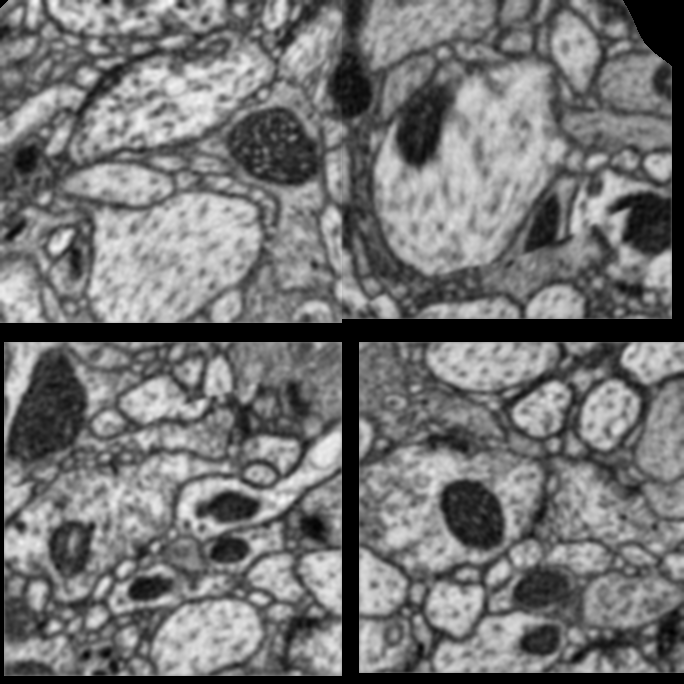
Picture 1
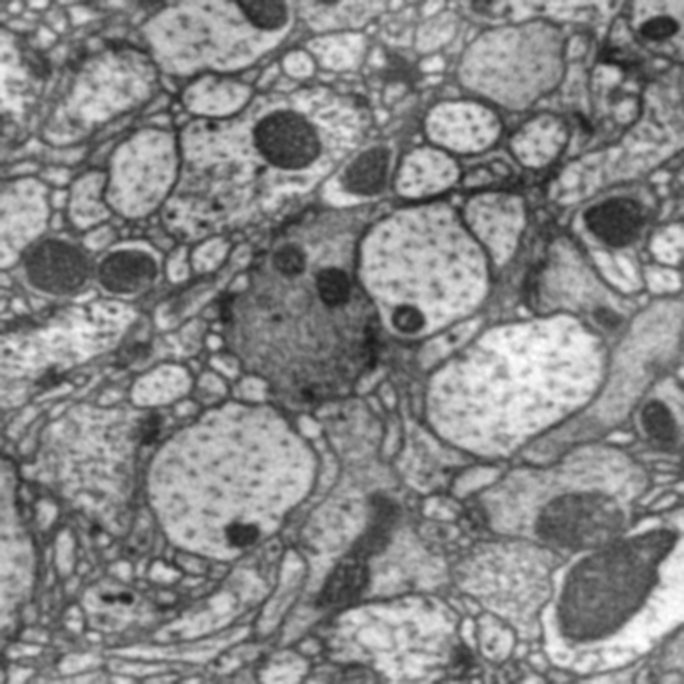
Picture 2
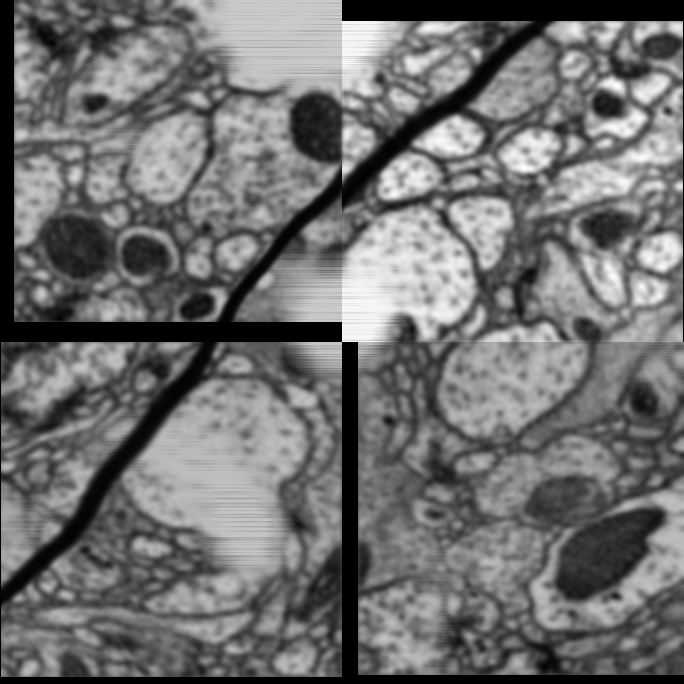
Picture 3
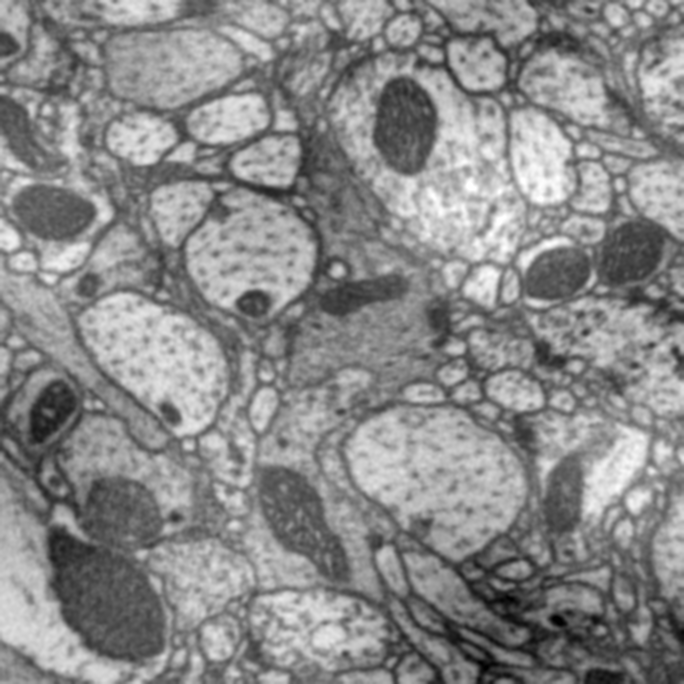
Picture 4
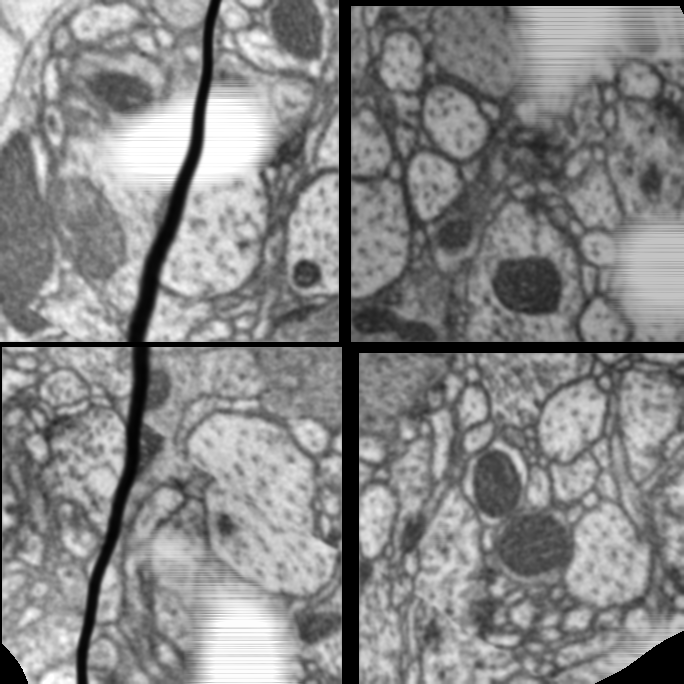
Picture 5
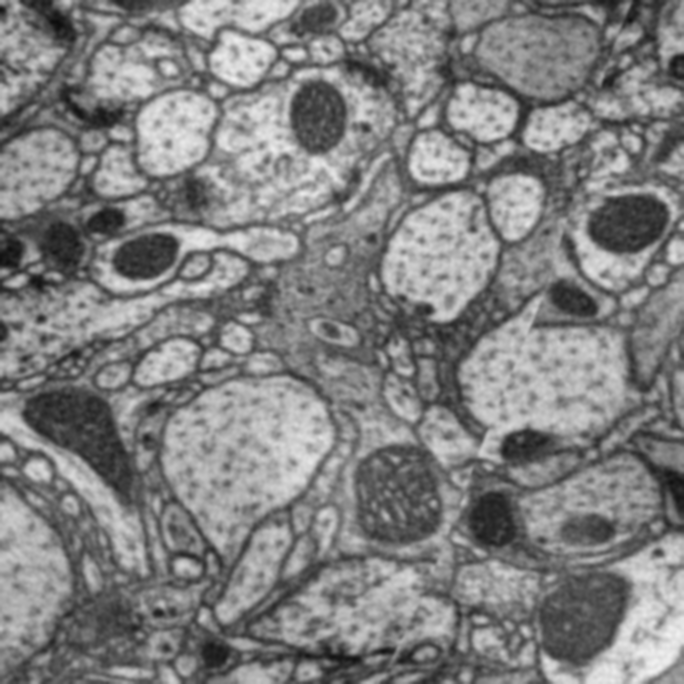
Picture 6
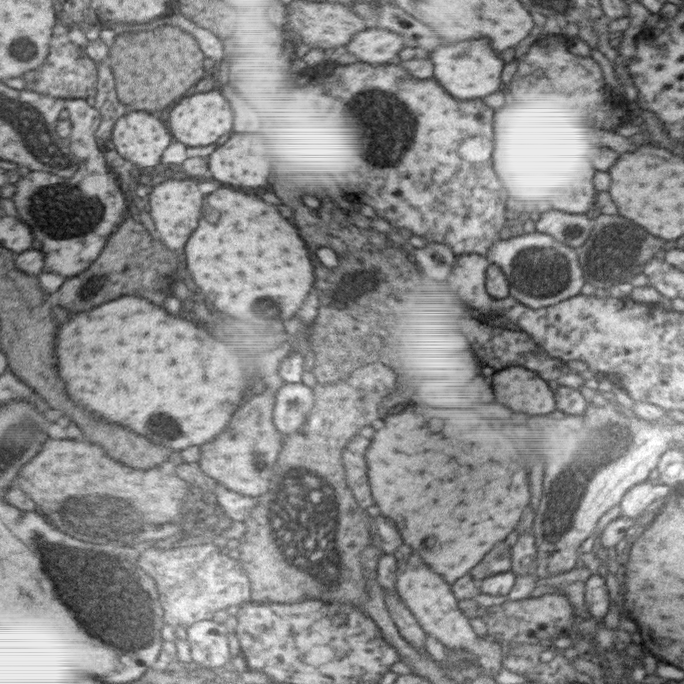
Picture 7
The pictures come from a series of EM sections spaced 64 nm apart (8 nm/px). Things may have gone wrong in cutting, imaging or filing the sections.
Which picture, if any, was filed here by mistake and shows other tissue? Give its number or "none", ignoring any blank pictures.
none

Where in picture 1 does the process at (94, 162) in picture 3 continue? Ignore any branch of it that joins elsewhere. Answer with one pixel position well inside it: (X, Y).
(270, 574)

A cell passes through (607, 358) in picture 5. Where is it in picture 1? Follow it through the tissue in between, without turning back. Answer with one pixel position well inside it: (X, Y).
(452, 605)

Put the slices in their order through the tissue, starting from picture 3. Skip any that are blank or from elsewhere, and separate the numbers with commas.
3, 2, 5, 4, 7, 6, 1

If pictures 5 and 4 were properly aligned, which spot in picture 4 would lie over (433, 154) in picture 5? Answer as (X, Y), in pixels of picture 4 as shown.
(245, 149)

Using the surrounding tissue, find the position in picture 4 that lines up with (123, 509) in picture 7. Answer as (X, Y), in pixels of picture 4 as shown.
(138, 500)

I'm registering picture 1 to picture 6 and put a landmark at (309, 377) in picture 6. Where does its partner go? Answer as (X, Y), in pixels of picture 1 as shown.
(259, 269)

